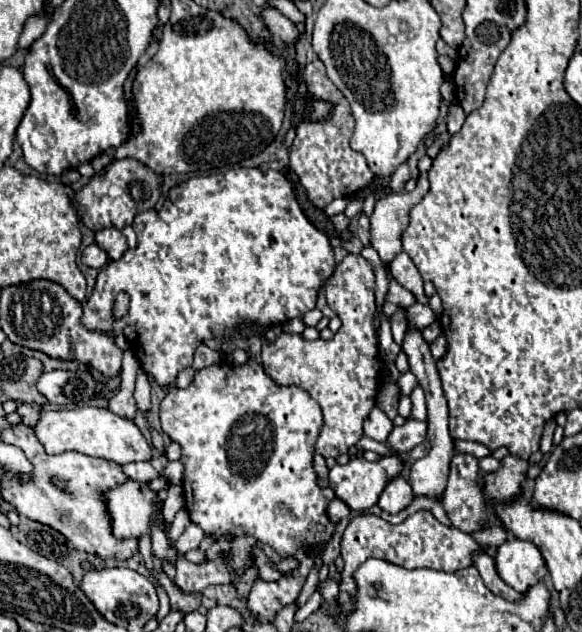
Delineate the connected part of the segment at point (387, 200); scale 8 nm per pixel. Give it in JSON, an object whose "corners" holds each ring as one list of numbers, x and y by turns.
{"corners":[[421,173,421,177,417,180,417,188,413,192,401,192,401,194,393,192,393,194,385,194,383,198,377,200,375,212,373,212,373,216,370,216,370,236,371,246,379,252,381,260,389,262,401,252,401,234,409,222,409,208,415,206,427,194,429,187,427,173]]}

